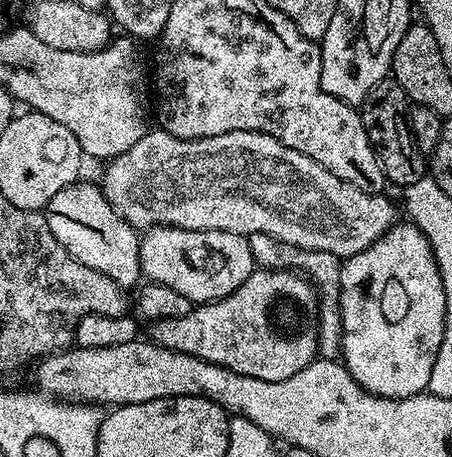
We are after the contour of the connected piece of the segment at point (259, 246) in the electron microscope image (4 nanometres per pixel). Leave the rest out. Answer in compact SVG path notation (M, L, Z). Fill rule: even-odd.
M250 234L247 238L253 265L277 270L299 270L310 277L318 293L318 327L316 329L318 352L325 360L336 360L341 355L340 343L344 337L340 321L341 257L330 254L326 250L306 250L298 246L290 246L290 242L282 242L278 238L272 238L270 234Z

